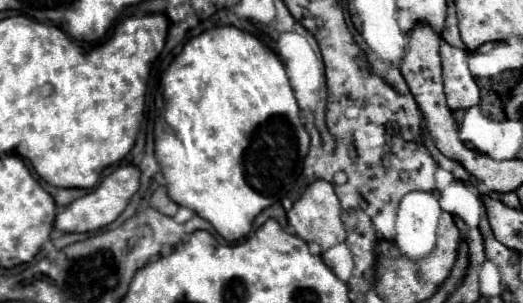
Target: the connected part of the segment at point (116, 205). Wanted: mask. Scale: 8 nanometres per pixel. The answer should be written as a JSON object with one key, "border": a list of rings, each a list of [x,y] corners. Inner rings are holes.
{"border":[[[125,165],[115,169],[113,173],[109,173],[99,187],[95,187],[91,193],[75,199],[71,205],[67,205],[61,213],[57,213],[55,217],[55,229],[57,231],[65,231],[65,233],[87,233],[87,231],[97,231],[109,223],[113,223],[123,209],[127,207],[129,199],[137,193],[139,189],[139,169],[133,165]]]}

